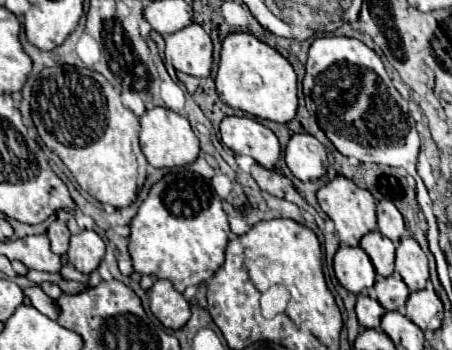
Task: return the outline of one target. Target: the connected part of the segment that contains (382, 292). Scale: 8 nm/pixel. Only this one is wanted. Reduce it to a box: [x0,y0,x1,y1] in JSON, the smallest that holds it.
[375,273,411,311]

